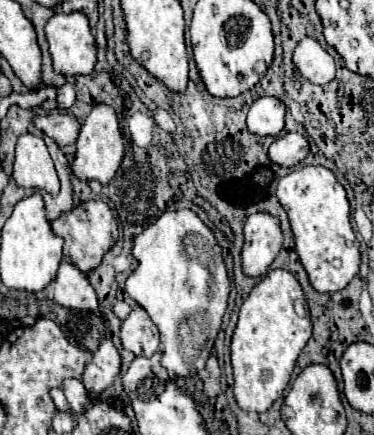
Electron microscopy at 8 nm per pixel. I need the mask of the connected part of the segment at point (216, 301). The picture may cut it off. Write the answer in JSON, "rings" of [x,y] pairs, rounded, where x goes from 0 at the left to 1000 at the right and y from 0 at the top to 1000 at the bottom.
{"rings":[[[511,480],[441,485],[361,545],[356,586],[372,600],[334,669],[409,733],[430,766],[430,839],[468,867],[505,867],[548,844],[570,784],[607,715],[618,646],[570,531]]]}

